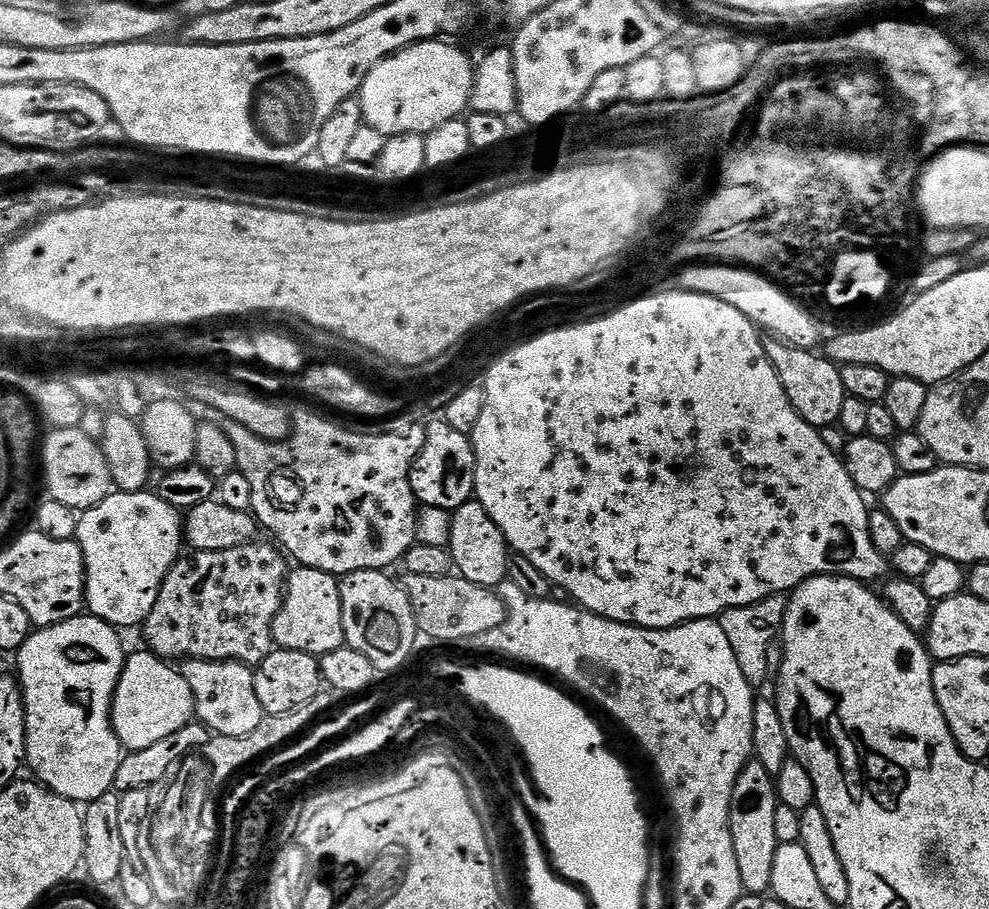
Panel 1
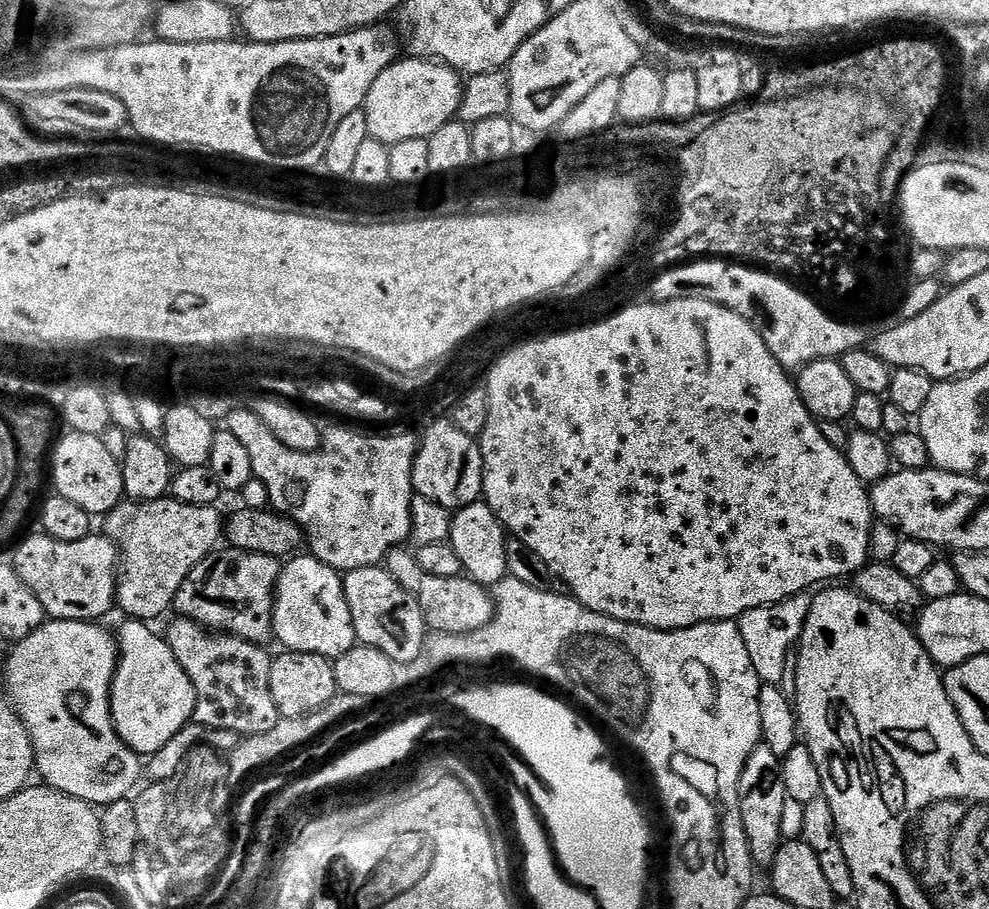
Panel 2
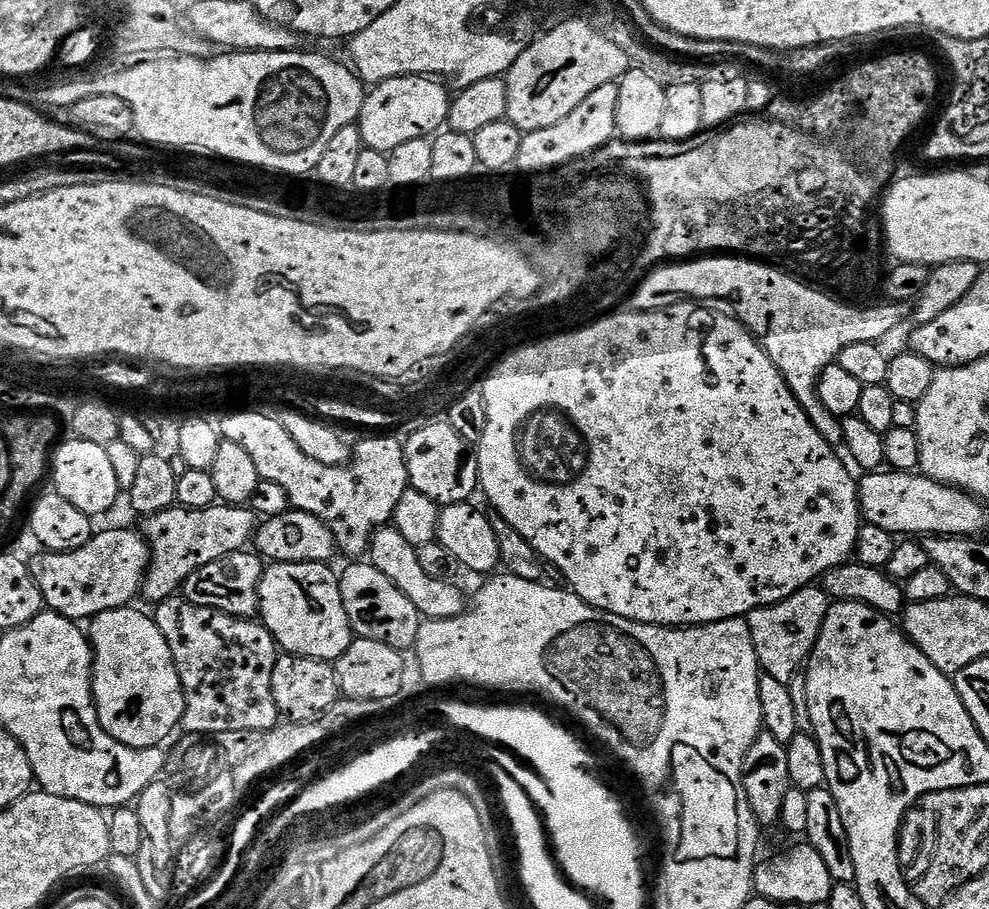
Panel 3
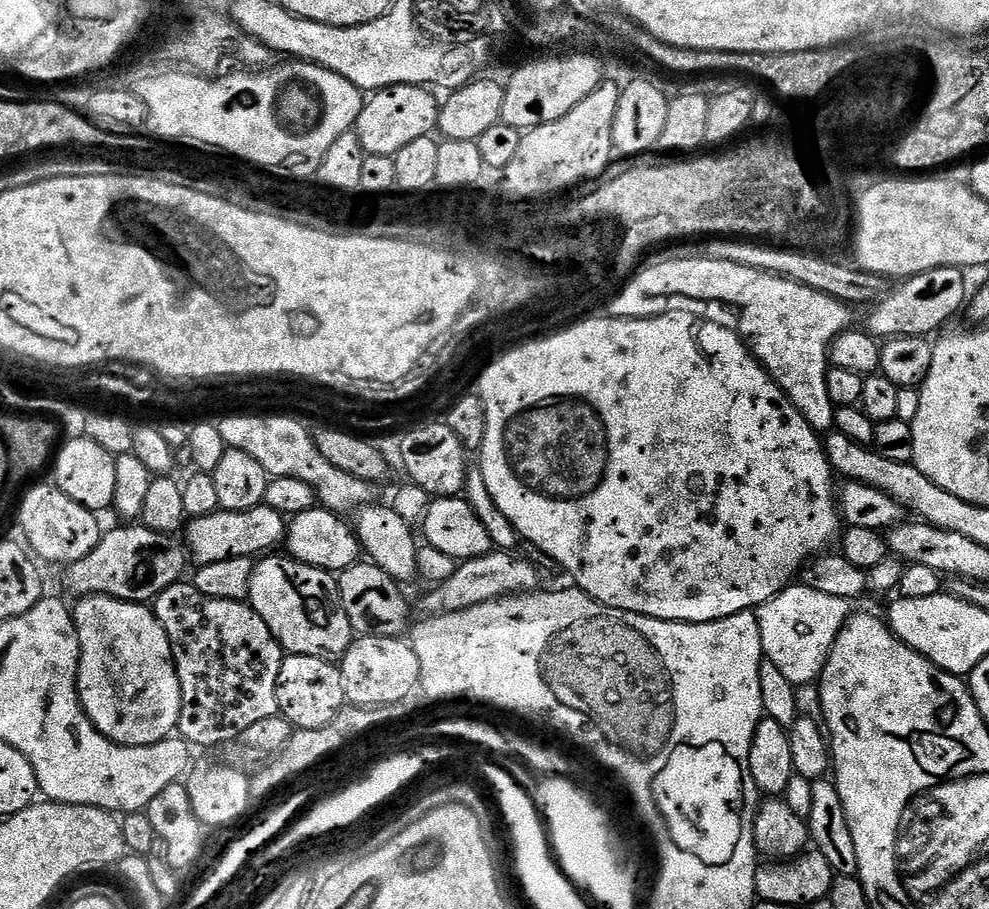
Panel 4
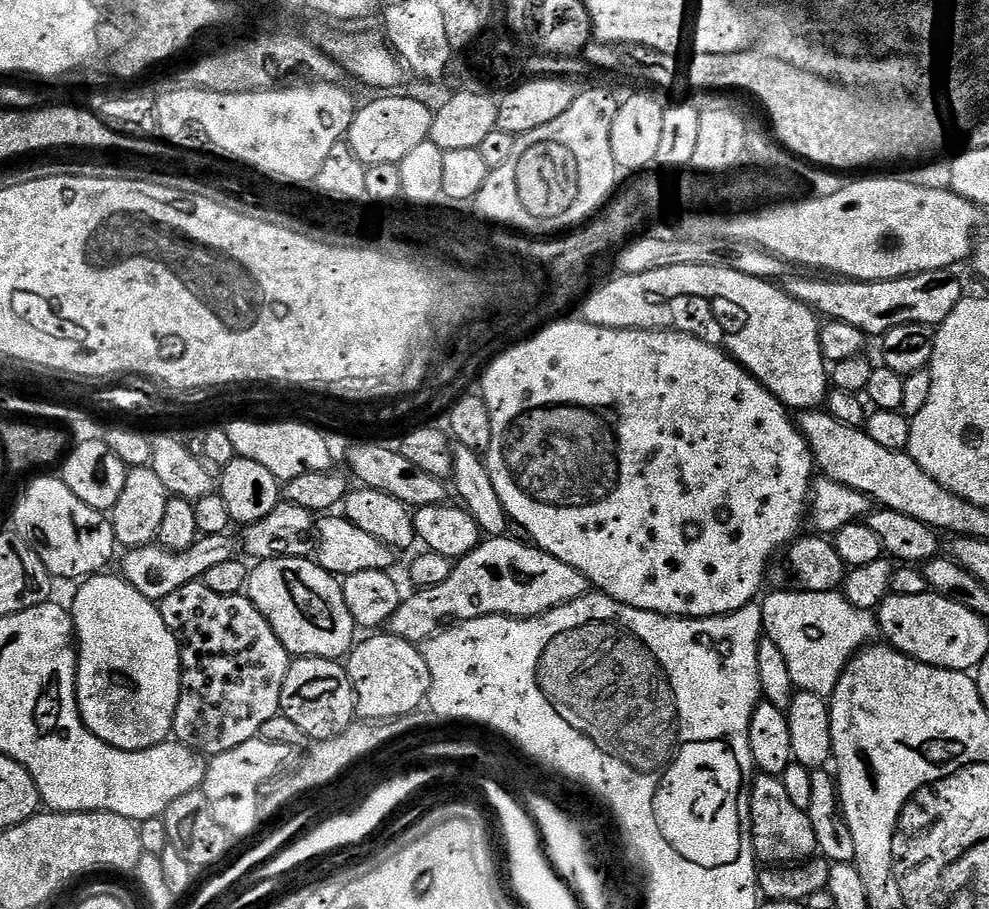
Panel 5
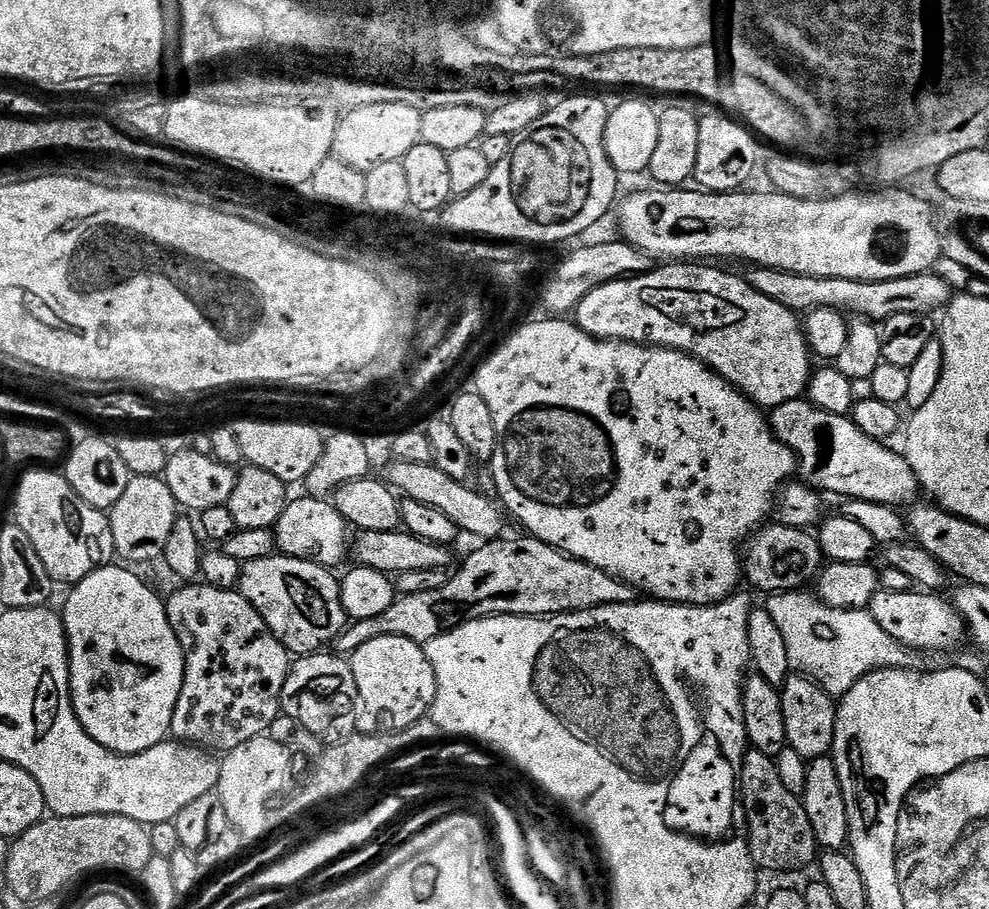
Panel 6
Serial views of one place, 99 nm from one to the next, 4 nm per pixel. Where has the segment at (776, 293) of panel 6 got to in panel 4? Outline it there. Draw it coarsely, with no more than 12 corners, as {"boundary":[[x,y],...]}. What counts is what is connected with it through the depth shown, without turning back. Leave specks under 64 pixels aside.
{"boundary":[[935,268],[867,309],[877,338],[939,333],[968,296],[965,273]]}

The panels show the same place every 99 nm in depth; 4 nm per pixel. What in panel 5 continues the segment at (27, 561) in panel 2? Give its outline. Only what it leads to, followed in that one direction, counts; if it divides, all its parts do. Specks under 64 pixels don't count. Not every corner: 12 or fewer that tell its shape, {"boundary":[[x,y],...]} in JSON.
{"boundary":[[232,534],[172,551],[127,549],[122,575],[147,600],[175,597],[206,570],[237,559]]}

